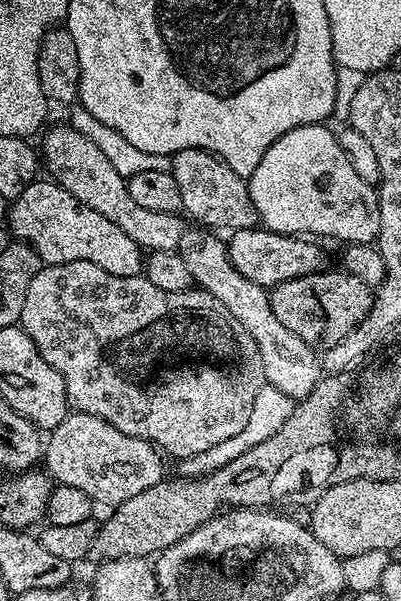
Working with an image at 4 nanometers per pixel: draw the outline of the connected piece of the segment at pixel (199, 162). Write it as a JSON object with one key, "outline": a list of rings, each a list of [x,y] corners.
{"outline":[[[182,149],[172,155],[171,174],[180,189],[182,211],[203,226],[229,228],[230,231],[252,229],[257,223],[256,209],[249,196],[246,179],[237,176],[214,154],[201,149]]]}

